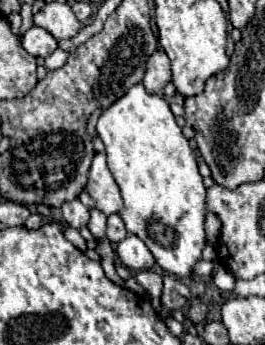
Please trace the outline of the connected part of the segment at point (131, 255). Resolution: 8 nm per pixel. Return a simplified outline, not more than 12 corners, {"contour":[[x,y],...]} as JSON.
{"contour":[[128,234],[116,252],[132,270],[156,266],[146,244]]}

